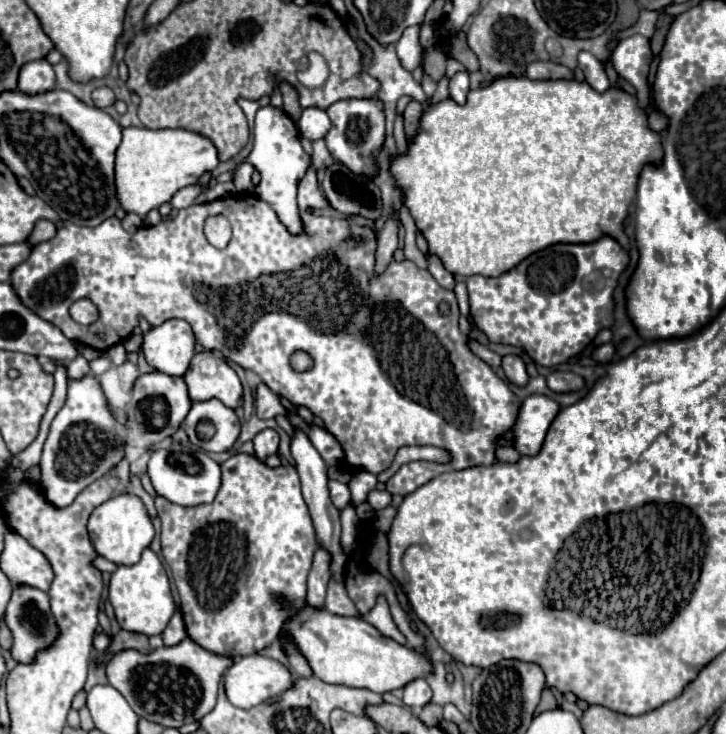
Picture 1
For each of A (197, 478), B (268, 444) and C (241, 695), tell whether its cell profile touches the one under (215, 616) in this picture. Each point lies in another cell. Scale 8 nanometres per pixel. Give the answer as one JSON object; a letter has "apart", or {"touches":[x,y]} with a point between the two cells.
{"A":{"touches":[196,504]},"B":{"touches":[259,459]},"C":{"touches":[245,655]}}

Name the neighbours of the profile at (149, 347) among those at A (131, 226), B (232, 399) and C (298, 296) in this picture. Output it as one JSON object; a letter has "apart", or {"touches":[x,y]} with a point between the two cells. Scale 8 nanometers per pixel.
{"A":"apart","B":{"touches":[189,364]},"C":{"touches":[183,320]}}

